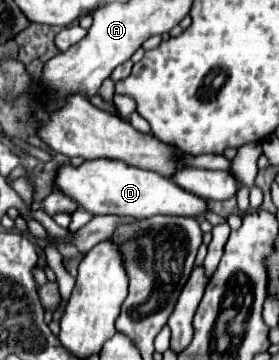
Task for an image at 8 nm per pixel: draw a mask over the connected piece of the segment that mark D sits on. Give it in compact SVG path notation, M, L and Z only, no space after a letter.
M97 159L85 161L81 167L63 165L59 169L57 189L67 193L77 201L79 207L93 215L129 215L129 217L153 217L153 215L187 215L195 219L203 219L209 211L207 201L199 195L193 195L181 189L171 179L155 171L147 171L141 167L133 167L125 161L113 159Z

